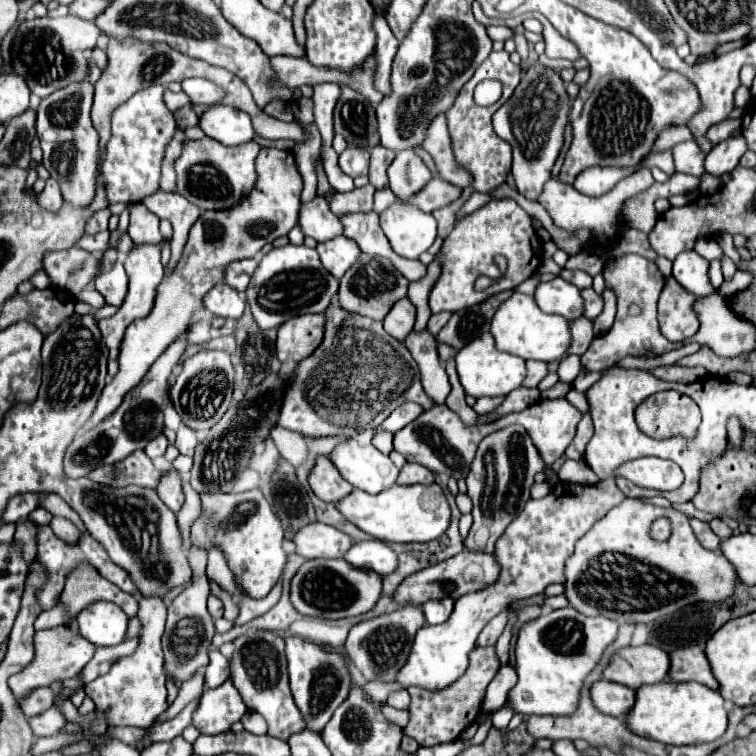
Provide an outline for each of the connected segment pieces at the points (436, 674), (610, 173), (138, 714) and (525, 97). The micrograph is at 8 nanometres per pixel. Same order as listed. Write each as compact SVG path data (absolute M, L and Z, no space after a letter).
M614 477L594 485L556 481L552 491L542 499L530 499L524 511L506 527L506 533L496 541L494 557L498 557L500 575L490 589L462 595L454 603L454 611L446 623L436 627L424 625L414 639L408 663L398 673L396 681L404 687L420 685L424 689L444 689L454 683L468 667L468 653L476 647L478 633L490 617L508 609L514 601L540 595L550 583L564 583L564 561L574 553L576 541L614 505L624 499Z
M642 161L634 165L634 169L614 169L614 167L590 167L584 169L576 181L574 187L584 195L604 195L608 193L622 177L628 177L630 173L636 173L642 167Z
M142 597L140 599L140 643L138 649L118 659L110 671L86 685L86 695L94 699L96 707L106 713L108 727L120 727L120 725L134 725L134 727L150 727L152 721L168 709L166 703L166 685L164 685L164 669L162 669L162 647L160 637L164 633L166 623L166 605L160 597Z
M542 63L530 65L520 85L516 87L514 95L494 113L492 125L500 139L508 141L514 151L512 175L516 181L518 191L536 201L542 193L544 183L550 179L552 165L564 145L564 129L568 123L570 113L570 97L566 93L566 83L562 81L560 73L544 67Z

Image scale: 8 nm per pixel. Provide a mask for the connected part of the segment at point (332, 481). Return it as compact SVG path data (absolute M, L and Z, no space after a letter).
M322 455L316 457L316 463L312 471L308 473L308 485L318 499L328 501L328 503L340 501L354 489L340 477L336 467L330 463L330 459Z

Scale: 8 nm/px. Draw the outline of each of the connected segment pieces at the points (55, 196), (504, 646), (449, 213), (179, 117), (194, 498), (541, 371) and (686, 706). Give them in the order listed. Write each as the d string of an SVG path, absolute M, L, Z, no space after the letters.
M50 177L46 181L46 187L42 193L38 193L38 205L46 207L48 211L56 212L60 209L63 204L63 198L61 195L60 188L58 187L58 181L53 177Z
M510 615L510 623L506 625L502 637L500 637L498 643L496 643L496 657L498 657L500 665L506 665L506 663L508 663L508 647L510 647L510 629L512 629L512 621L514 621L514 617Z
M468 189L464 191L464 195L458 199L458 201L454 201L452 205L448 205L448 207L442 207L442 209L436 209L432 215L436 217L436 221L438 221L438 235L444 239L444 237L448 237L450 235L450 231L454 229L454 223L456 223L456 213L462 209L462 205L464 205L464 201L468 199Z
M184 105L184 107L180 107L178 111L174 111L174 117L176 117L176 123L178 123L180 129L198 125L198 115L196 115L196 111L194 111L192 105Z
M184 481L184 495L186 495L186 501L178 513L178 525L180 525L180 531L182 531L182 537L184 537L184 543L190 545L190 525L196 521L196 517L200 515L200 497L198 493L190 487L188 481Z
M526 361L526 379L524 379L524 387L538 387L538 383L542 381L542 377L546 377L548 373L548 365L542 361Z
M664 681L662 685L642 685L642 689L636 689L636 701L630 715L626 715L626 727L634 735L670 745L714 741L724 735L726 725L728 711L722 695L704 687L702 683Z

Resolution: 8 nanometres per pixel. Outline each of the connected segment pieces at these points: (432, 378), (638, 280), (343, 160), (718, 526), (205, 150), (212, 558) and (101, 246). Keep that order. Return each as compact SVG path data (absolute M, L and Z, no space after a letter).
M422 331L422 333L410 333L404 343L410 349L414 361L418 363L426 395L436 403L444 403L450 393L450 383L444 365L438 359L436 339L428 331Z
M622 255L612 257L608 265L604 267L604 281L606 287L614 291L618 299L618 313L614 319L614 325L604 333L594 337L588 351L582 355L582 367L586 371L602 371L608 365L614 365L616 361L632 355L632 357L644 357L648 353L662 355L666 351L672 351L680 347L680 343L670 343L658 327L656 319L656 303L660 297L660 291L664 287L664 277L658 271L658 267L640 255Z
M348 147L342 155L340 155L340 169L350 175L350 177L358 177L358 175L366 175L368 173L368 159L370 153L366 149L358 149L358 147Z
M712 519L712 521L710 521L710 529L712 529L722 541L732 535L732 529L730 529L724 521L720 521L720 519Z
M202 137L196 141L186 141L182 155L174 161L176 169L176 191L182 193L188 201L202 209L230 209L236 207L256 183L256 167L254 161L258 157L260 145L248 141L246 145L226 147L210 137Z
M214 549L214 551L210 551L208 553L208 567L206 567L206 575L208 577L212 577L212 579L216 579L224 589L228 589L230 593L236 593L236 597L244 597L242 595L242 591L240 591L240 587L236 587L234 583L234 577L232 577L232 573L230 573L230 569L228 569L228 565L224 563L224 557L222 557L222 553L218 551L218 549Z
M104 231L96 235L84 235L76 245L92 253L104 253L108 249L108 243L110 243L110 231Z

